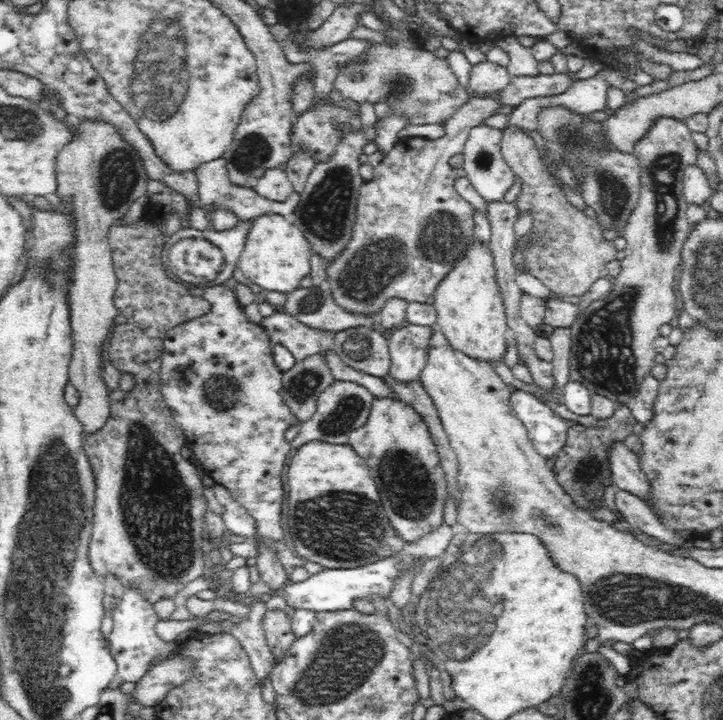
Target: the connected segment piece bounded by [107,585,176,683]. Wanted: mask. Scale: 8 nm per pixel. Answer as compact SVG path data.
M127 586L126 592L110 610L113 620L112 630L107 638L109 649L117 664L117 676L122 682L138 682L146 671L152 668L152 663L164 660L175 650L176 642L164 642L156 634L155 624L158 622L157 612L153 604L145 599L140 586Z

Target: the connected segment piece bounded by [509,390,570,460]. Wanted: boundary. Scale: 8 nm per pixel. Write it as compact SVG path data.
M522 390L513 392L509 403L516 418L527 428L538 455L546 460L558 456L566 446L568 420L554 413L544 401Z

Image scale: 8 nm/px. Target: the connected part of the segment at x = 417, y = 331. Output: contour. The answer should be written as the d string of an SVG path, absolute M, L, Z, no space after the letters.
M407 324L390 334L389 353L391 366L389 375L398 382L412 382L419 378L427 361L427 346L436 325L416 326Z

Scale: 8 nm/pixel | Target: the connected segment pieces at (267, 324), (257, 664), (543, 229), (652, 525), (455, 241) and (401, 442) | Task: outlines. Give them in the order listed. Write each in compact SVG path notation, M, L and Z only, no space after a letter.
M279 308L272 315L264 317L260 325L272 344L286 347L297 361L332 349L337 334L334 332L334 336L330 337L328 330L306 326Z
M258 599L247 600L248 618L238 624L234 624L230 619L220 621L223 633L230 633L239 640L239 643L246 651L251 662L251 668L256 673L256 677L262 681L271 674L274 668L274 656L266 635L264 614L266 614L265 602Z
M507 124L502 128L502 142L500 142L500 150L504 160L508 166L514 171L515 176L520 178L521 190L517 199L516 206L521 213L530 212L532 214L532 232L537 232L538 244L534 244L534 248L530 248L530 252L526 252L524 260L529 264L529 271L533 278L538 278L547 286L551 292L557 293L567 299L570 296L582 296L590 290L590 286L600 280L600 278L609 278L606 263L616 258L617 250L612 240L605 240L602 235L602 226L596 218L591 219L584 215L582 210L573 206L567 199L566 194L560 182L552 176L550 170L546 168L544 162L540 158L540 152L534 143L534 140L528 133L524 133L524 128L518 128L517 125Z
M616 490L615 502L618 512L624 516L624 520L630 527L668 544L680 546L688 541L680 533L668 531L663 522L657 519L651 506L648 506L647 502L639 496L634 496L624 490Z
M470 98L443 126L444 136L434 140L424 137L402 138L373 168L372 179L364 180L358 195L350 243L334 260L328 261L325 269L330 293L342 310L350 314L373 315L381 311L388 299L425 303L428 296L434 294L438 284L454 268L454 262L462 257L472 238L475 238L474 208L454 189L456 176L448 160L464 150L469 130L482 125L501 107L497 98Z
M396 396L375 398L366 424L350 432L349 442L372 470L370 474L382 492L386 517L405 543L420 540L445 522L446 475L428 424L413 405Z

